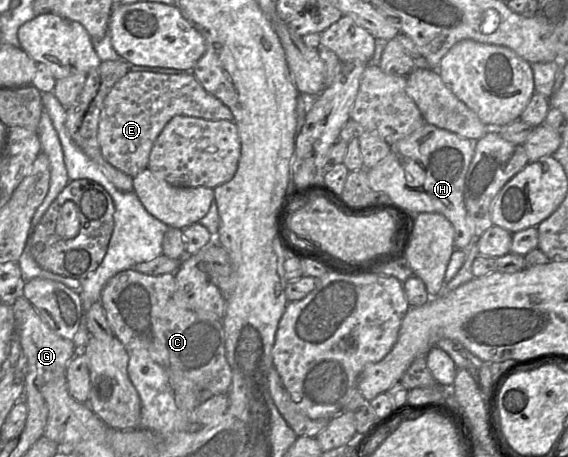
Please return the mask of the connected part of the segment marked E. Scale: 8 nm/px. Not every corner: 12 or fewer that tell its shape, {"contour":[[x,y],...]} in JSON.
{"contour":[[128,72],[104,99],[104,158],[134,178],[175,116],[233,121],[192,72]]}

